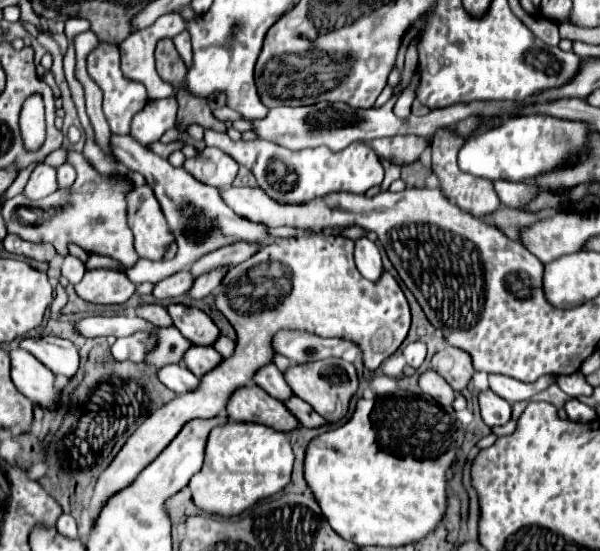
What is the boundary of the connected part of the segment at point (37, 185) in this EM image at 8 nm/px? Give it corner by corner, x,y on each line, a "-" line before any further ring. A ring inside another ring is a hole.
38,165
30,175
30,181
24,189
24,195
30,199
42,199
42,197
48,197
50,193
54,193
56,189
58,189
56,169
50,165

